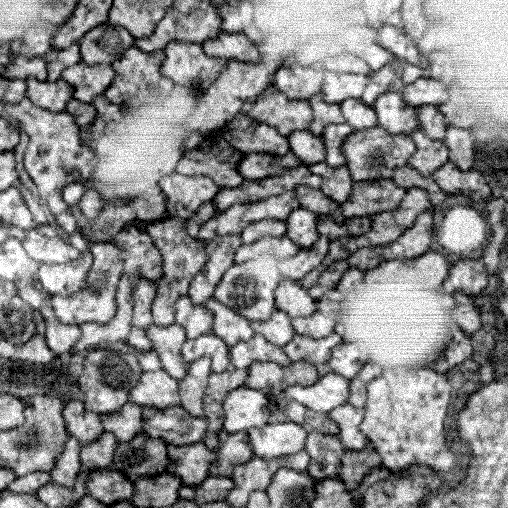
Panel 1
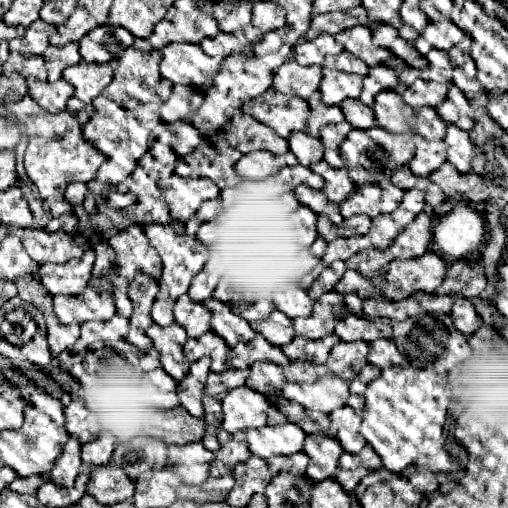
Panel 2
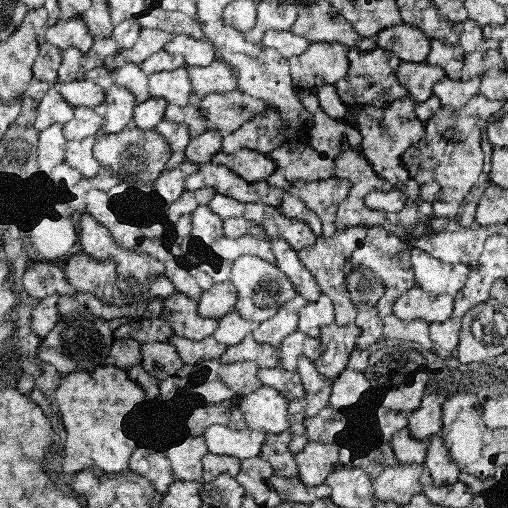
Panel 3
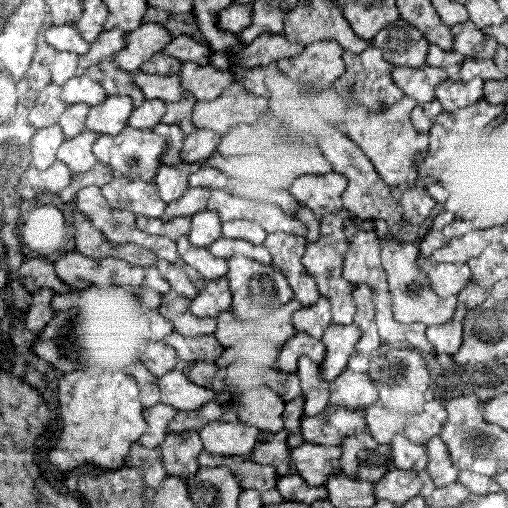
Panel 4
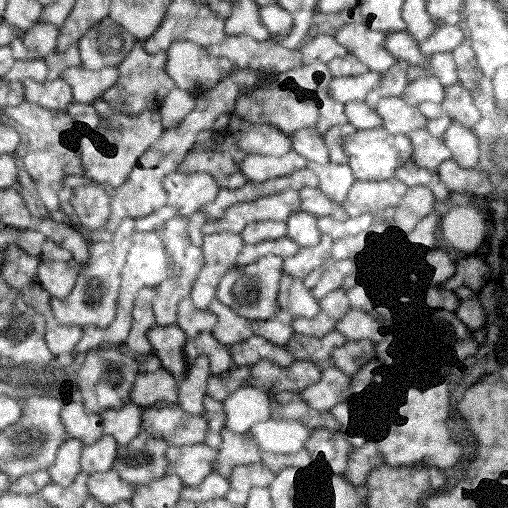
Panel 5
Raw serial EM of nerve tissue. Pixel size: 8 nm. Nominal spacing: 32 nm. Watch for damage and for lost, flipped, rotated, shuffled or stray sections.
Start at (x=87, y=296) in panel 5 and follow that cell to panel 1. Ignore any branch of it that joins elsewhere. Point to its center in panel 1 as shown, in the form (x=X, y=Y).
(x=96, y=304)

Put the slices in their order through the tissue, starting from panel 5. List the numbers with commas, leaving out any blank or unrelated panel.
5, 4, 1, 2, 3

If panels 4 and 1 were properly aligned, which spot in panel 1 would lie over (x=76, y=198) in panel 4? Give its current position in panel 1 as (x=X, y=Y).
(x=431, y=198)

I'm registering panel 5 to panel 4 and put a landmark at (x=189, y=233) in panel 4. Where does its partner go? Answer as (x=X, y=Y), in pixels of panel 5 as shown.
(x=318, y=233)

